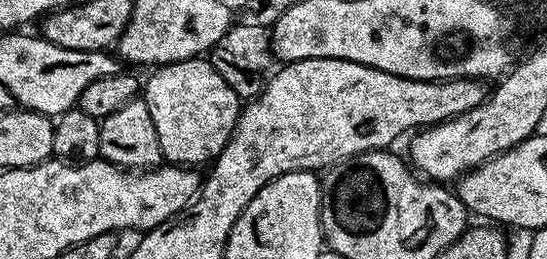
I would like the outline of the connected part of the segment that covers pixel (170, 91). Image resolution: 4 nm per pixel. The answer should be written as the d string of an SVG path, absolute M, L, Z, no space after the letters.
M203 57L172 62L168 66L158 66L151 71L152 74L142 86L142 97L146 108L150 108L150 117L154 119L154 128L158 128L158 144L160 153L169 163L200 168L205 164L216 161L222 148L230 140L230 136L236 127L236 121L240 119L242 99L214 72L212 65Z

